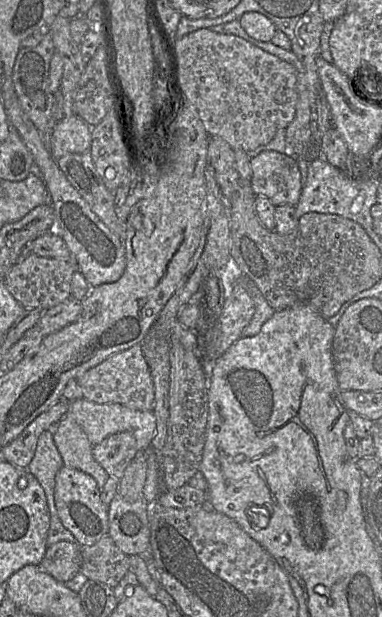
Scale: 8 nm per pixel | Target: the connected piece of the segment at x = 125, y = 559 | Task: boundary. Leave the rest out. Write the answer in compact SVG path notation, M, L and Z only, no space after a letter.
M109 534L92 546L81 547L79 572L88 580L115 587L129 570L129 557L114 543Z

